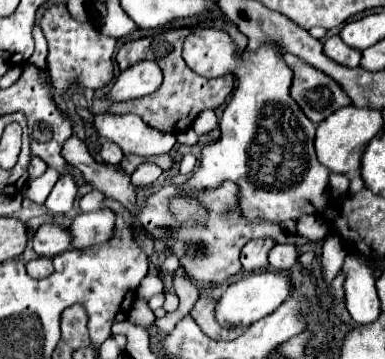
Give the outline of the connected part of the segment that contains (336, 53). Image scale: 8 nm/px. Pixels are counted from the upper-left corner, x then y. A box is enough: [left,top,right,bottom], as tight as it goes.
[325,35,361,67]

